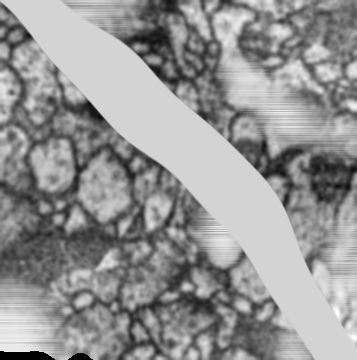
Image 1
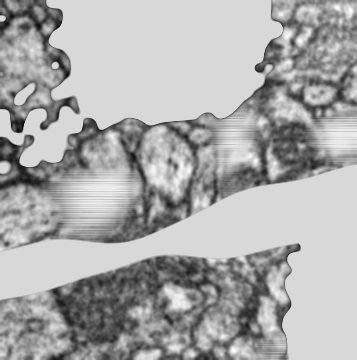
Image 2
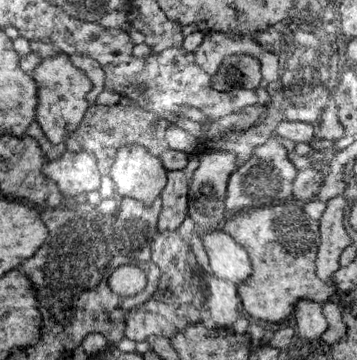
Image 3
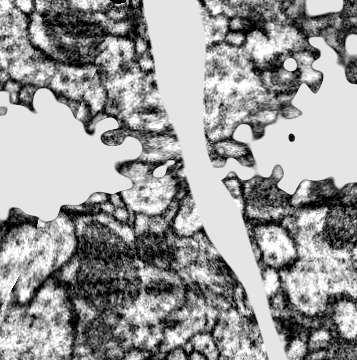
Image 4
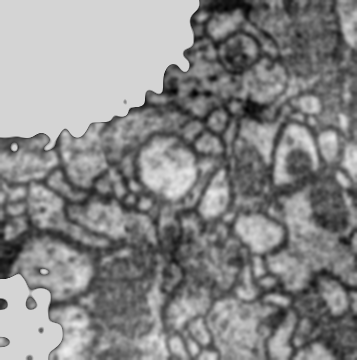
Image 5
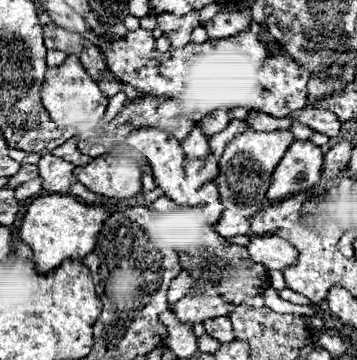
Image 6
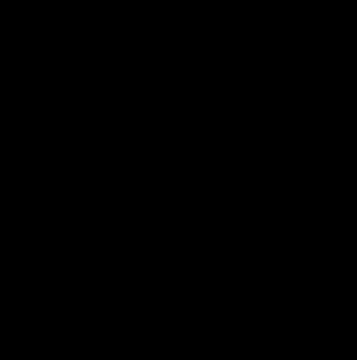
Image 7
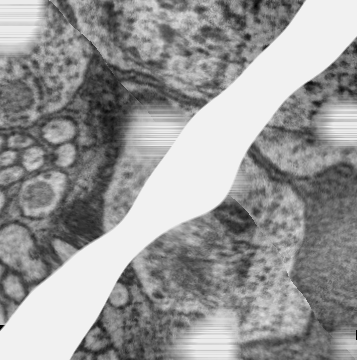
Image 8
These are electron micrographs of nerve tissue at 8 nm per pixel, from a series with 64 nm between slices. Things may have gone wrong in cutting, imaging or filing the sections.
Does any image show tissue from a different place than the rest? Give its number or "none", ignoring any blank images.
8

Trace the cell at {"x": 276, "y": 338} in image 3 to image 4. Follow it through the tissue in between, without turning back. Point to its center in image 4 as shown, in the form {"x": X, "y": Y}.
{"x": 320, "y": 337}

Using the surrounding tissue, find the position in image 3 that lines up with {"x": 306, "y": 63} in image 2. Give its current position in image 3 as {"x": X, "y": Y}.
{"x": 276, "y": 94}

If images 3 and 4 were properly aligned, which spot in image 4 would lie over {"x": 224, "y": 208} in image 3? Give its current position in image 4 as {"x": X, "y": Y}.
{"x": 287, "y": 208}

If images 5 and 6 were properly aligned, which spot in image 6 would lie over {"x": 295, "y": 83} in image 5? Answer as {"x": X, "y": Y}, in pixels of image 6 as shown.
{"x": 314, "y": 96}

